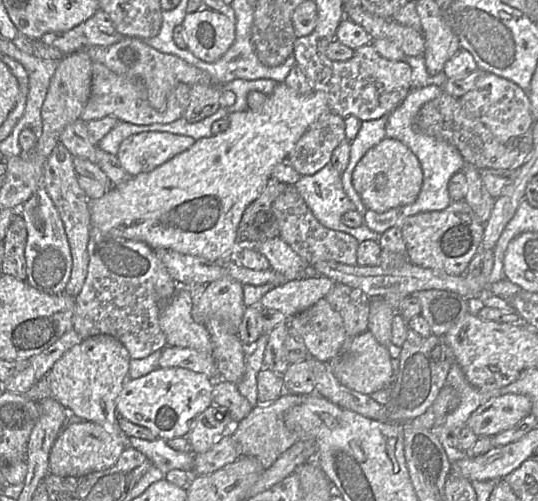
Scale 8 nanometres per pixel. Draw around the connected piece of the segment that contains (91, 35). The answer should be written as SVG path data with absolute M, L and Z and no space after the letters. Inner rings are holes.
M88 18L74 28L64 32L48 32L40 40L57 48L64 56L80 51L89 46L109 46L125 36L118 32L106 34L98 28L94 18Z

